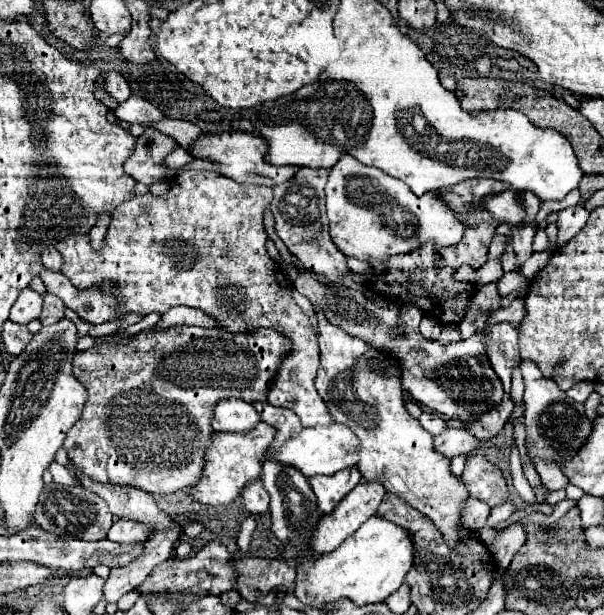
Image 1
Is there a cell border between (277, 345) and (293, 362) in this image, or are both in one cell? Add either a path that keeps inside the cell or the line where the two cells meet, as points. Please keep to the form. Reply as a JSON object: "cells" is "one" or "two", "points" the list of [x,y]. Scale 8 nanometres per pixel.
{"cells":"two","points":[[253,333],[258,332],[260,329],[271,329],[286,336],[287,340],[290,340],[290,352],[283,358],[278,373],[274,377],[274,382]]}

